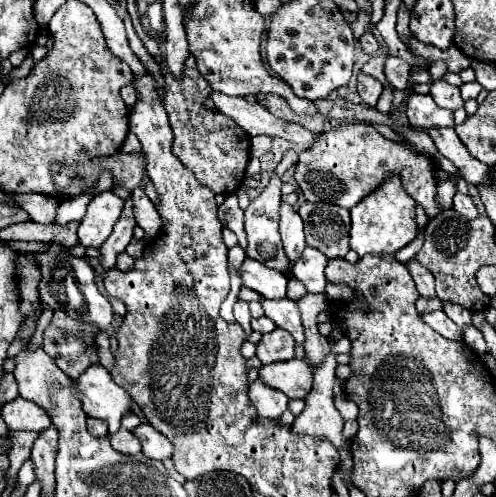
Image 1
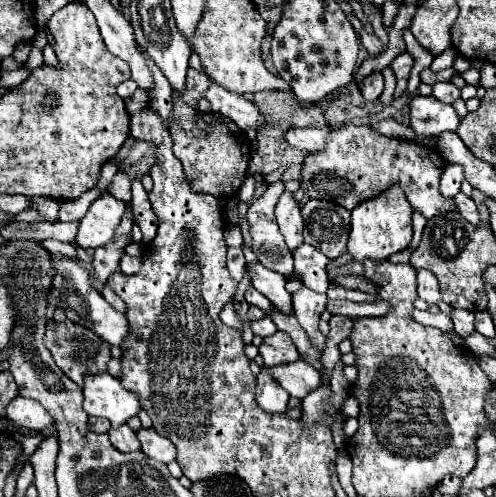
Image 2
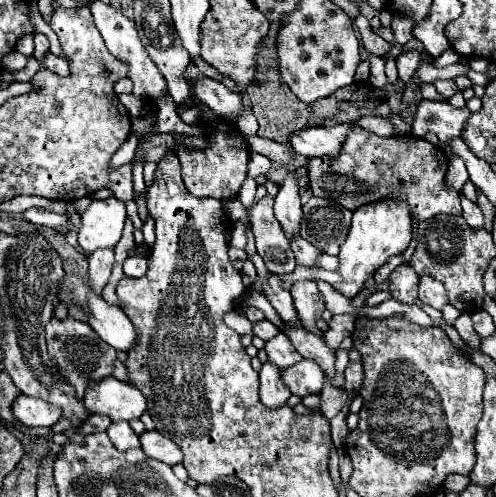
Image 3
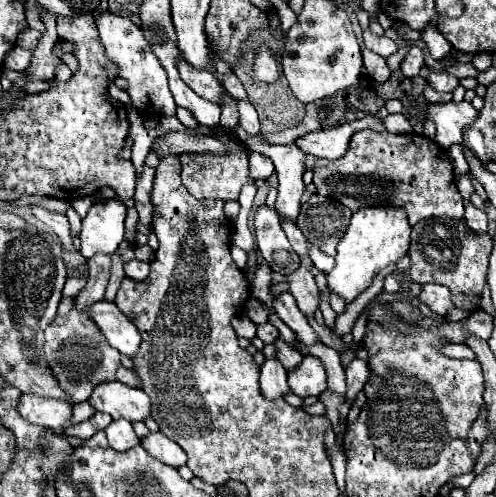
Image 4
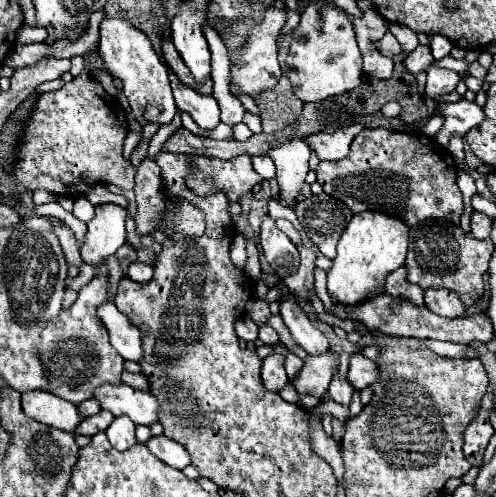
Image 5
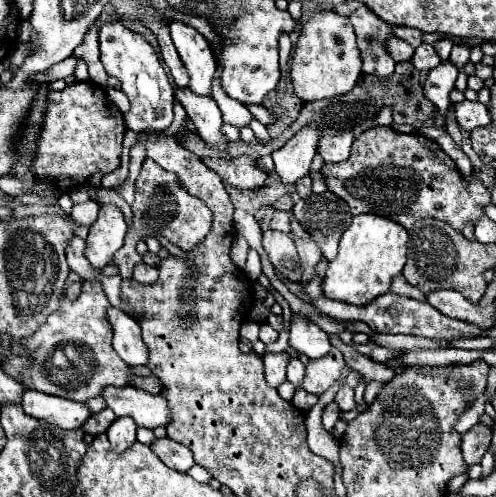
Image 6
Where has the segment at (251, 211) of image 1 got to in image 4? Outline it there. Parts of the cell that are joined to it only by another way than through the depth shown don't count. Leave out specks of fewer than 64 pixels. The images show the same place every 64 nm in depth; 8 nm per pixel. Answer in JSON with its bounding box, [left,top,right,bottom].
[254,204,300,276]

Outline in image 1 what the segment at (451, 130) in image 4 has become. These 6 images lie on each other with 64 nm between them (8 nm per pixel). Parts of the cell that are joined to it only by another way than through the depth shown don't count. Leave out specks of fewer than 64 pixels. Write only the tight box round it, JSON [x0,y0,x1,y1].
[406,94,454,128]

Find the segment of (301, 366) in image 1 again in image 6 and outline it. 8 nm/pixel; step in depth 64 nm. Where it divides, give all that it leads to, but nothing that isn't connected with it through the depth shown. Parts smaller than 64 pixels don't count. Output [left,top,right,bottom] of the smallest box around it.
[302,348,346,396]

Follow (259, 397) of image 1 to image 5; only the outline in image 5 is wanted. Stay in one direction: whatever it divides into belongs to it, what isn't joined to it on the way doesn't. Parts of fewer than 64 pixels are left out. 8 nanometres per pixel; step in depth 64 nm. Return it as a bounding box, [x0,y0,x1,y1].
[262,354,288,392]

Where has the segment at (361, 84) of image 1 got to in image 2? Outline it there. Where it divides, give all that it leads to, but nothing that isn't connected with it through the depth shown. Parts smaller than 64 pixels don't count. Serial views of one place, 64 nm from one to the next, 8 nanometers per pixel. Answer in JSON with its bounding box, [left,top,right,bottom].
[358,72,384,102]

